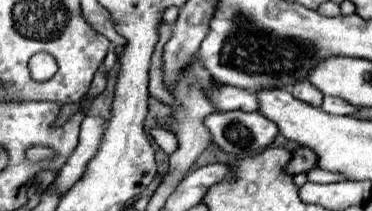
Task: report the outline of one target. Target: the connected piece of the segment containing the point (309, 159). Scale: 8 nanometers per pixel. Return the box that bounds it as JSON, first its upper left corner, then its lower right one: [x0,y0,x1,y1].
[284,146,316,176]

